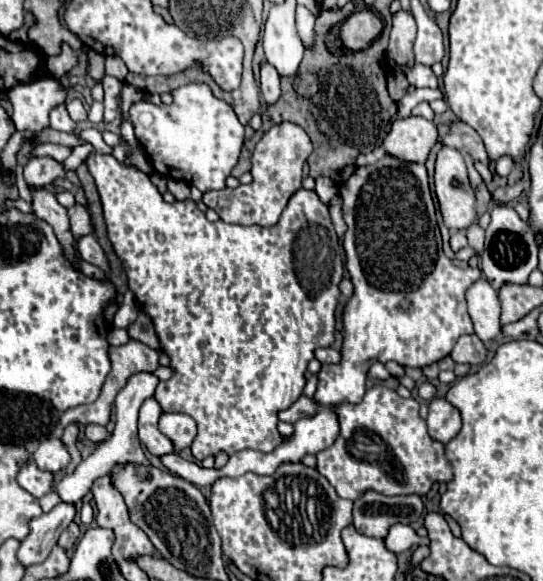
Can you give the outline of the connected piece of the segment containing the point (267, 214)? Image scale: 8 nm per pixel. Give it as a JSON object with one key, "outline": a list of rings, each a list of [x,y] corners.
{"outline":[[[280,123],[264,133],[252,153],[252,183],[238,185],[236,189],[226,187],[220,191],[206,191],[202,201],[206,207],[218,211],[220,219],[226,223],[272,227],[278,223],[290,197],[302,187],[302,167],[310,151],[312,143],[302,127],[294,123]]]}

